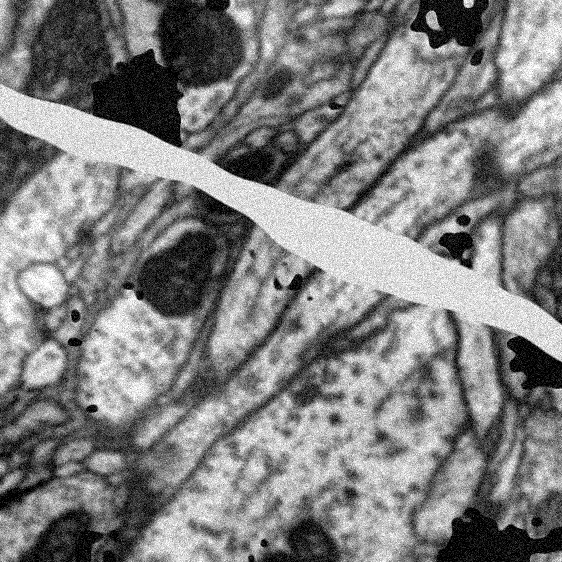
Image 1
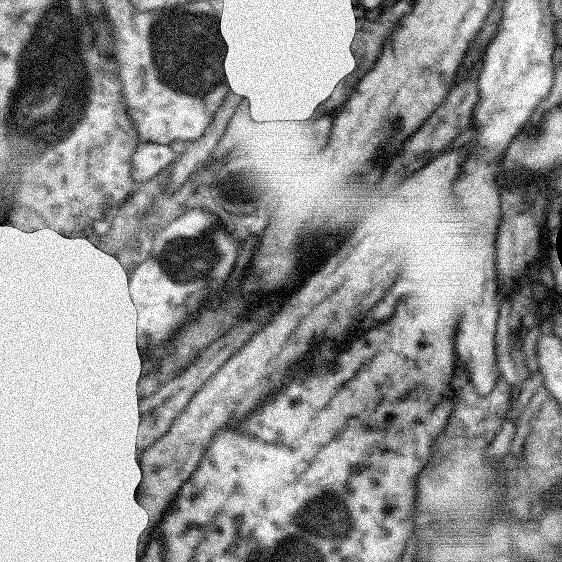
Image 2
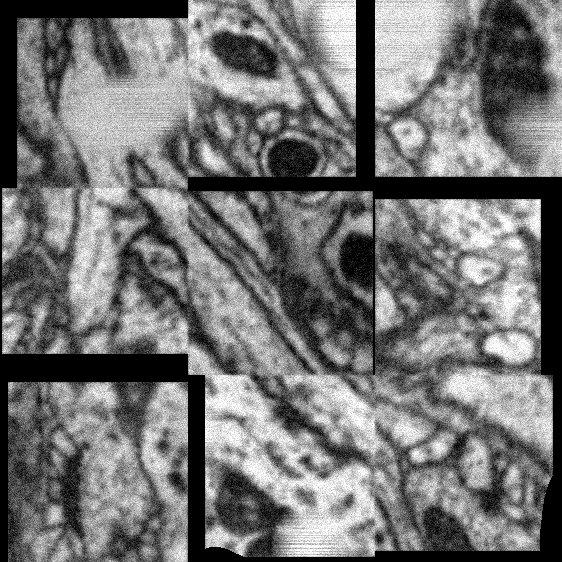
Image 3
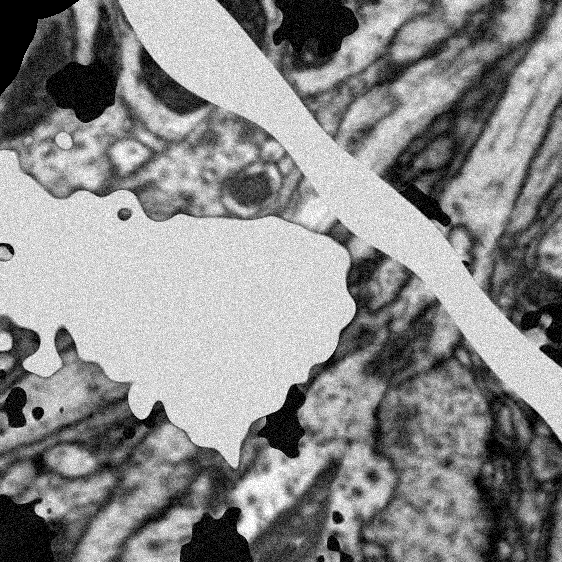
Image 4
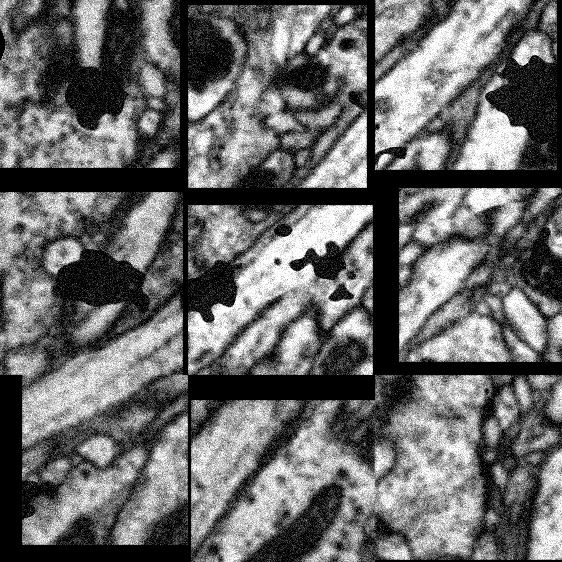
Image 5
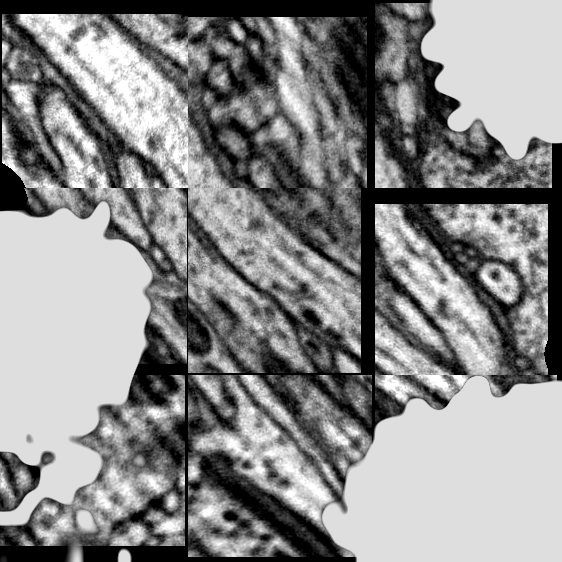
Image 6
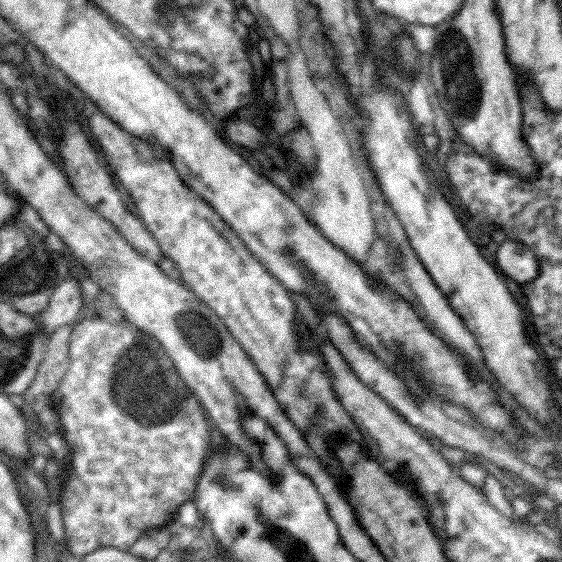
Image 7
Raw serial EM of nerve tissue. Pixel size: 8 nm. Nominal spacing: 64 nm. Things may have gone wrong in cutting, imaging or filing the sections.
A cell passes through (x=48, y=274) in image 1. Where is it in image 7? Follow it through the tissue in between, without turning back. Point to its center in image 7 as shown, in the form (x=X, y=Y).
(x=517, y=261)

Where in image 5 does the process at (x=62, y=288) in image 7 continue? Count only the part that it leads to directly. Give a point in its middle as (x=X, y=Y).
(x=530, y=327)

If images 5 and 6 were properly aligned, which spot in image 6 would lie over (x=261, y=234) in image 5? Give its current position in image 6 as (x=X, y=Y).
(x=285, y=222)

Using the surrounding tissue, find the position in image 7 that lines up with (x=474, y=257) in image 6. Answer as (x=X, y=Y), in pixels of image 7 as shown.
(x=494, y=239)

